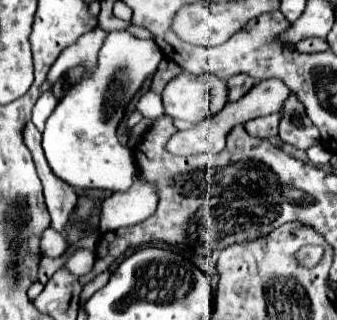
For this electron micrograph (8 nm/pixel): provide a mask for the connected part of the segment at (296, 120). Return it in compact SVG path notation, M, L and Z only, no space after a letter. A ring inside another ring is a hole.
M292 93L286 99L286 103L282 103L280 113L282 113L282 119L280 119L280 139L282 141L298 149L308 149L318 141L320 137L318 129L306 117L306 109L302 107L302 101L296 99Z

